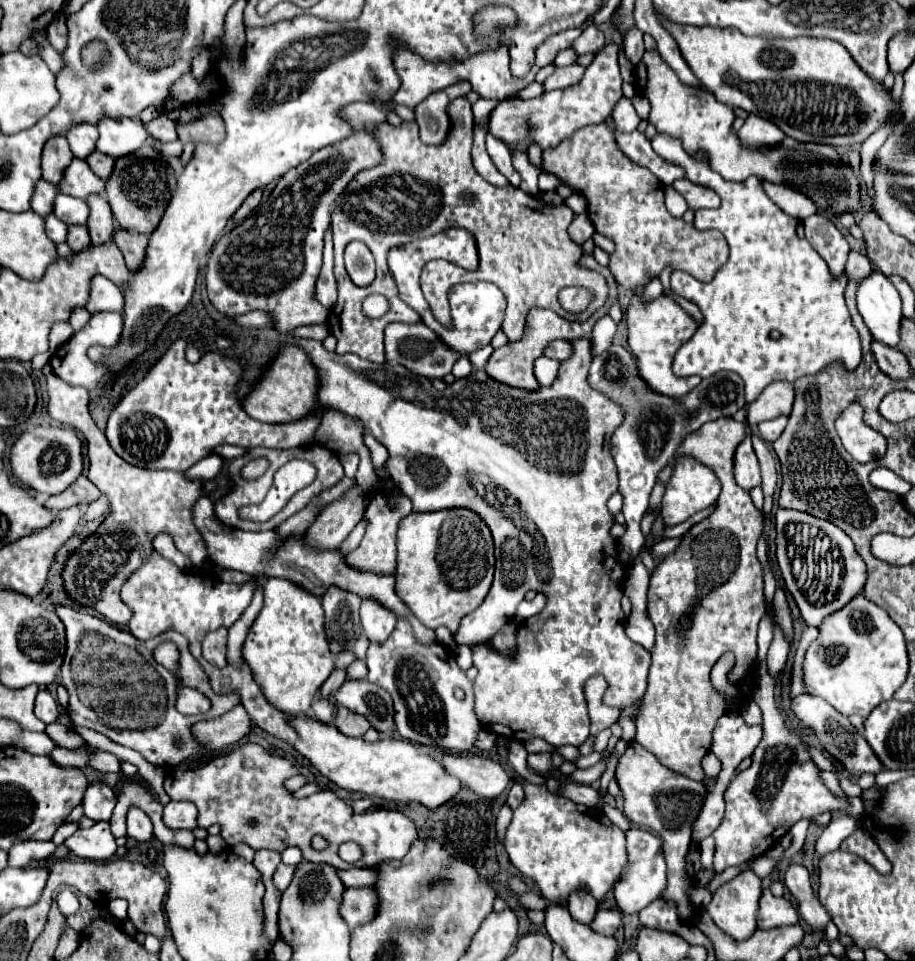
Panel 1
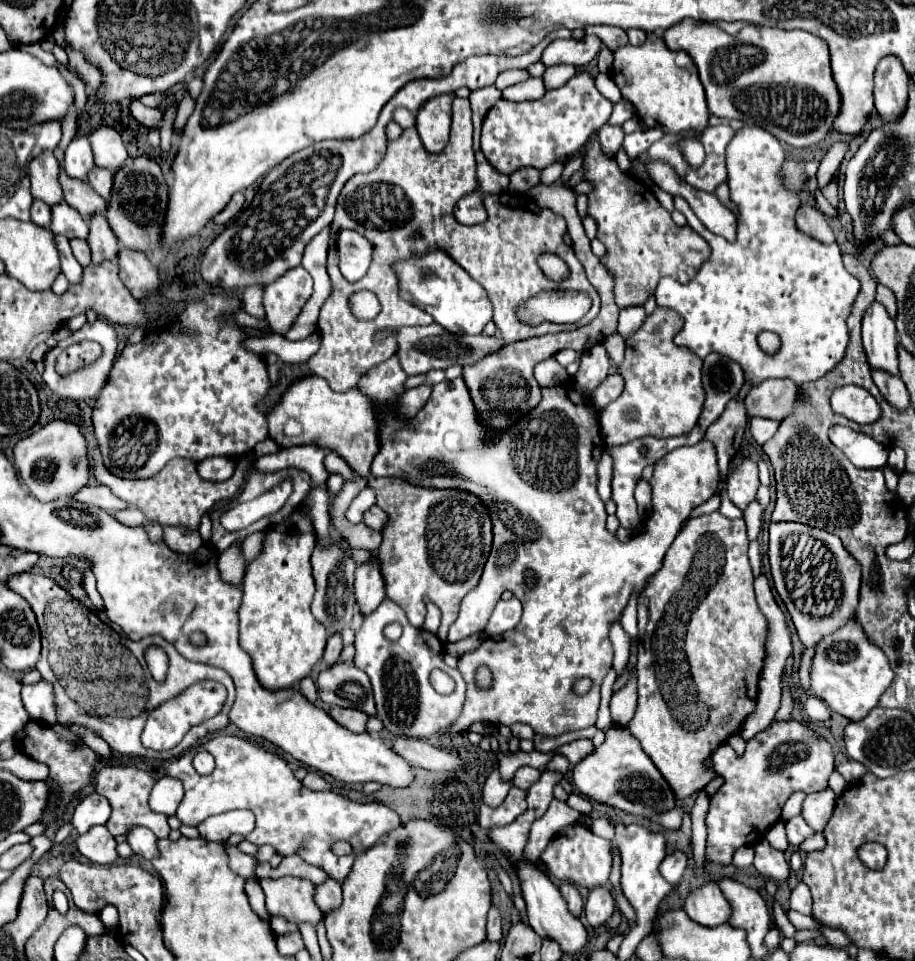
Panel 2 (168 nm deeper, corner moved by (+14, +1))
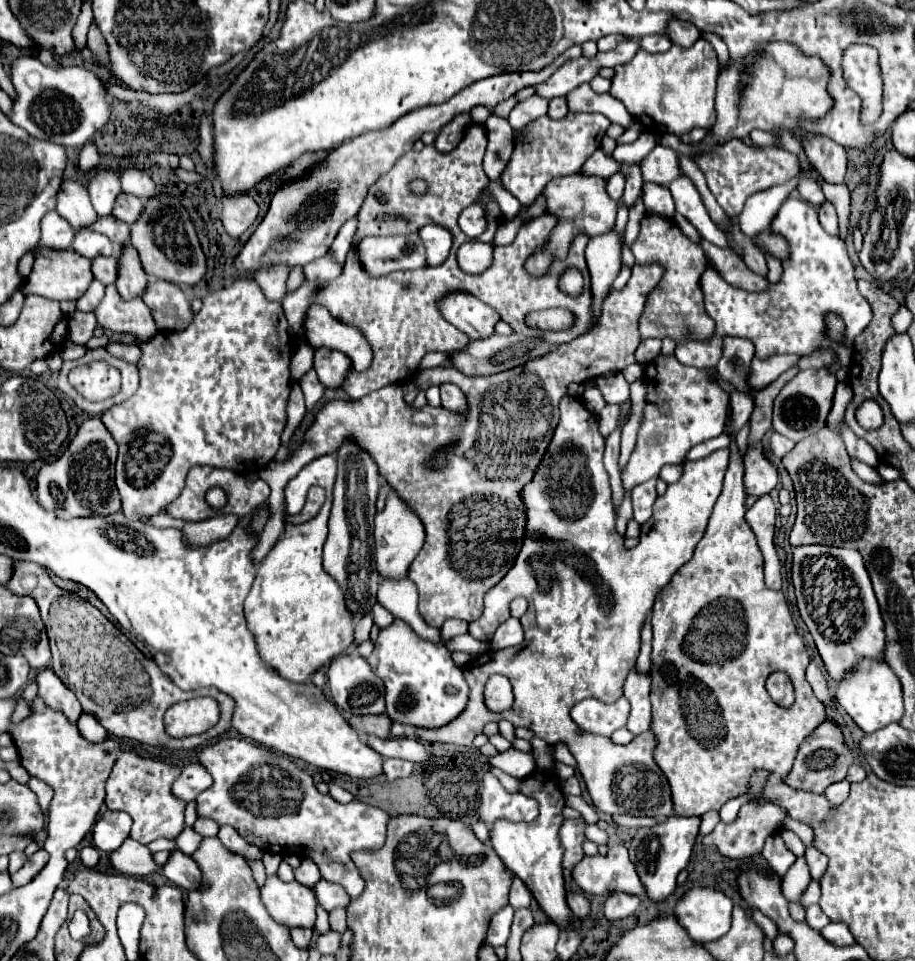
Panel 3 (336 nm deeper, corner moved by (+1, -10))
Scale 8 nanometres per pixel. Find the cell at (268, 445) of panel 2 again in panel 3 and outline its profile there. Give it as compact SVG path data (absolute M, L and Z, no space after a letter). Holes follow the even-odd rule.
M292 382L291 387L286 409L287 424L281 436L282 445L289 443L291 436L306 413L305 399L300 385L297 382Z

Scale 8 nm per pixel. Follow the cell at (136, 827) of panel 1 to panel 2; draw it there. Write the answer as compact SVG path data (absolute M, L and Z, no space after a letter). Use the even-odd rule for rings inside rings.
M136 828L128 832L128 844L132 846L132 850L140 856L144 856L146 860L154 860L158 858L158 846L156 846L158 838L148 830L148 828Z

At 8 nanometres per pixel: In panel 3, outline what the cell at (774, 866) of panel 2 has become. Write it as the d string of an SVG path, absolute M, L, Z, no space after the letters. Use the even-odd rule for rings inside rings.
M781 835L769 837L769 841L767 841L765 847L763 847L763 857L767 859L767 863L771 865L771 869L773 869L779 877L783 877L783 875L789 871L789 867L795 863L795 859L797 859L797 857L785 847Z

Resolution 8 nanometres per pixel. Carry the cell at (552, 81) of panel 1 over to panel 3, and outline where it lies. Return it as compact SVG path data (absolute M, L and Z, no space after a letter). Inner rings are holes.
M527 97L525 101L521 101L511 113L509 113L509 123L513 129L521 129L525 127L531 119L537 119L541 115L547 113L547 105L549 101L545 101L545 97Z

